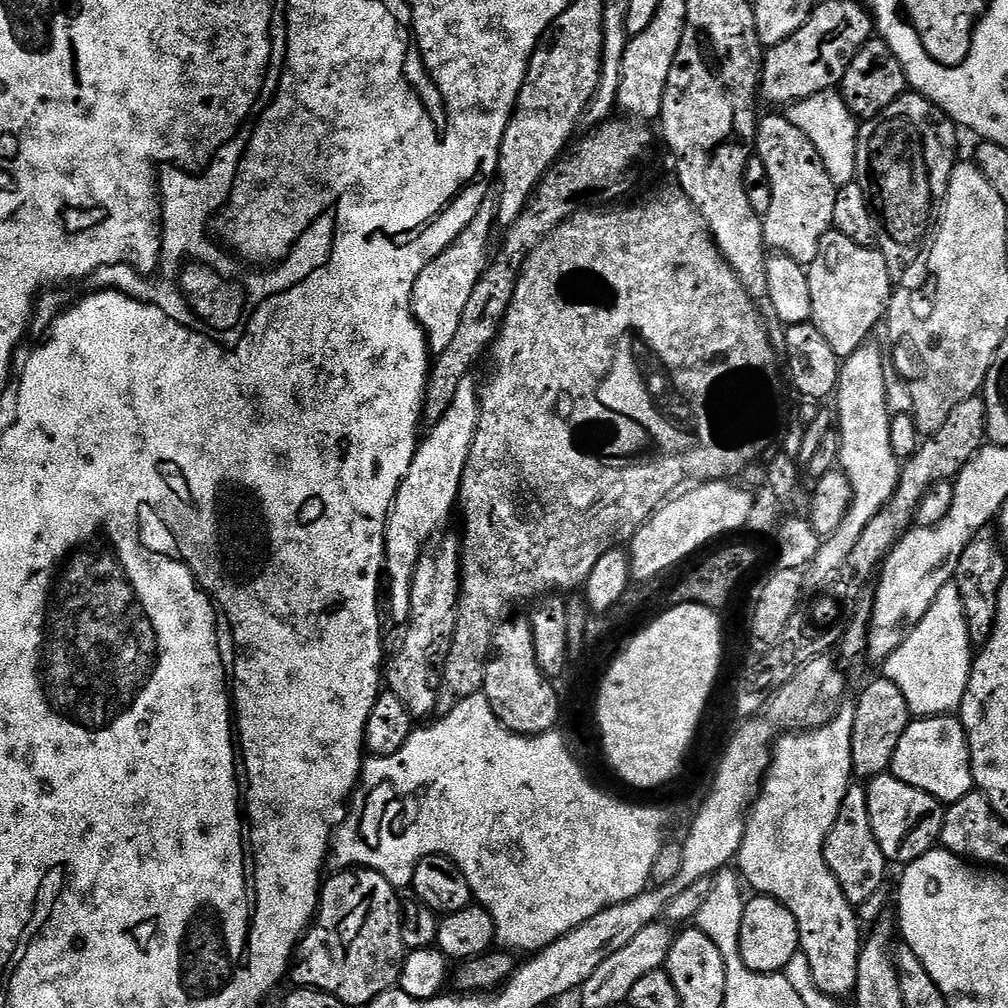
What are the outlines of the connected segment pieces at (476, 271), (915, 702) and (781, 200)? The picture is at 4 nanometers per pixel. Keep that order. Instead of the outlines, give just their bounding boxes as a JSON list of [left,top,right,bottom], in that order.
[[412,198,496,353],[882,582,974,717],[755,115,838,265]]

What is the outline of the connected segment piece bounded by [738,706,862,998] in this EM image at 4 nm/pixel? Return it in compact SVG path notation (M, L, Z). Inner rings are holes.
M844 706L841 707L840 711L836 713L836 716L831 720L828 724L823 724L821 728L814 728L811 730L796 730L793 736L787 736L787 734L781 735L779 739L775 741L773 750L772 750L772 765L768 767L768 771L764 773L764 783L760 785L758 789L758 795L751 805L750 808L750 819L744 825L744 837L742 838L742 846L740 847L740 854L738 857L738 865L740 864L740 868L738 867L739 875L742 877L743 883L747 885L749 888L752 887L751 890L753 893L759 894L761 896L769 896L770 898L774 898L778 902L782 902L782 906L786 906L786 910L790 910L790 914L794 914L794 922L798 922L798 934L800 935L800 952L802 953L802 960L804 956L804 960L808 963L808 972L810 975L811 983L815 984L816 989L822 994L826 994L827 996L835 996L837 998L843 998L843 996L851 997L853 993L856 991L856 983L858 982L858 958L860 957L860 949L862 947L862 932L860 936L860 920L856 917L857 909L854 905L851 904L850 901L846 898L846 894L842 894L842 886L838 886L838 882L834 878L834 874L830 870L830 866L826 866L826 858L824 857L824 843L826 842L826 838L830 834L830 830L834 826L834 822L838 818L838 810L842 806L842 798L846 798L846 790L853 783L854 773L852 770L852 731L854 730L854 714L856 713L855 707L852 706Z

